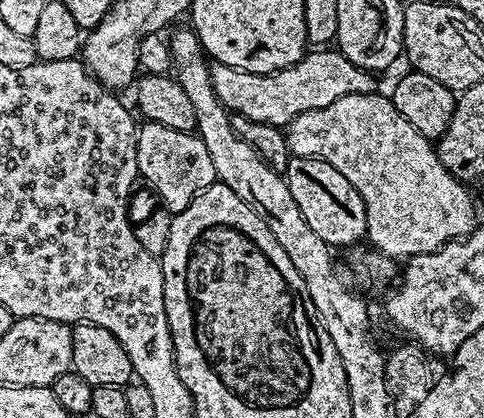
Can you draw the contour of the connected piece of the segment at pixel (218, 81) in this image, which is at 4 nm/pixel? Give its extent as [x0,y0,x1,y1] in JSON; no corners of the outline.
[210,50,377,129]

